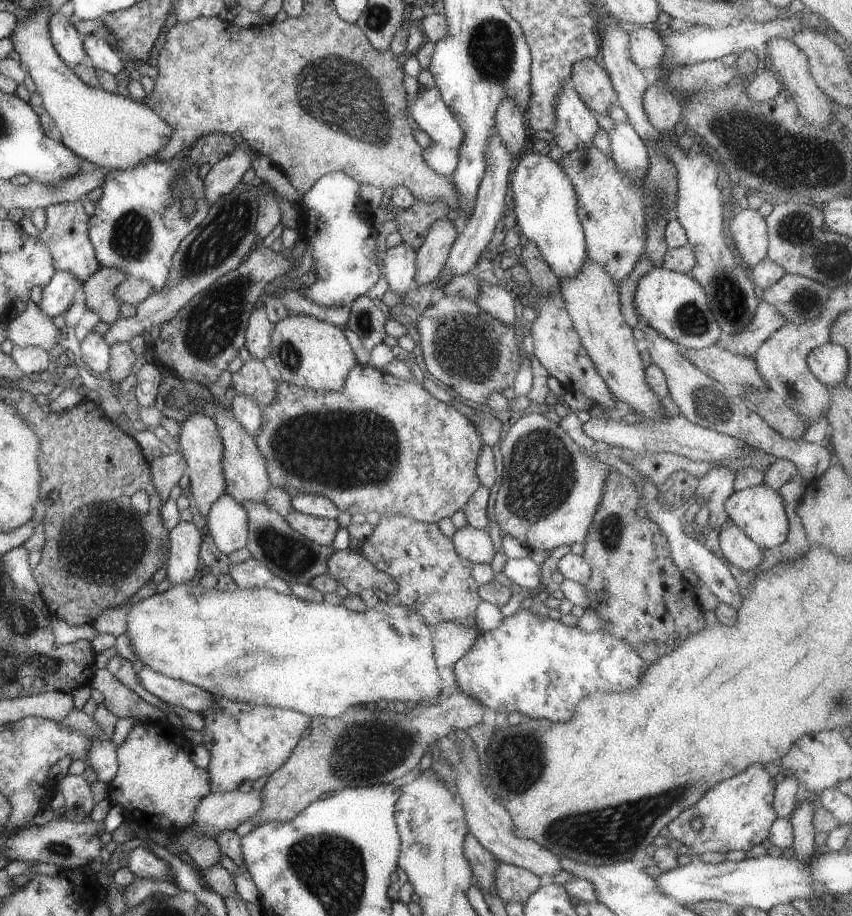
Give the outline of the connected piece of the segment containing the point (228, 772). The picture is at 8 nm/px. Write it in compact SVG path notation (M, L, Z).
M216 697L215 698L215 706L211 707L202 717L206 722L206 728L201 730L201 733L204 738L204 746L210 751L211 761L209 766L207 767L207 771L209 772L209 781L211 786L211 792L215 793L225 793L228 791L236 791L238 787L244 783L246 780L254 780L256 781L260 776L270 776L277 768L280 768L290 756L292 749L298 744L298 741L302 738L304 734L304 730L308 728L308 724L310 724L310 716L305 715L304 713L299 713L298 711L291 711L290 709L283 708L274 708L274 707L265 707L265 706L256 706L249 705L248 703L239 703L238 701L229 701L224 697Z

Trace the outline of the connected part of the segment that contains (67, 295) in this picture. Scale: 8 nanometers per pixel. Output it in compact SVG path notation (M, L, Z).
M56 271L51 281L44 286L42 299L37 304L49 317L67 311L73 303L75 292L82 289L83 282L66 271Z

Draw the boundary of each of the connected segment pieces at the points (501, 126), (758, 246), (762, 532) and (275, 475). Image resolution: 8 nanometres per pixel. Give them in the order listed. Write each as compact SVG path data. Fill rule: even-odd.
M504 97L500 101L495 114L495 130L514 156L515 162L518 154L530 146L530 140L526 136L526 113L510 97Z
M740 208L736 216L726 226L731 244L740 254L740 259L749 269L767 256L769 234L767 220L758 209Z
M766 483L734 491L726 500L725 509L735 525L763 550L781 545L787 539L788 516L782 497L779 491Z
M356 364L347 374L344 384L338 391L313 391L312 389L293 386L293 384L284 381L276 382L276 384L277 395L269 405L261 409L262 424L259 433L256 433L255 436L258 450L264 457L272 487L282 487L292 496L300 494L322 495L324 498L331 500L340 512L345 512L351 517L356 513L367 515L370 512L378 512L379 515L388 516L403 514L411 516L415 521L425 523L438 523L444 517L451 517L468 502L468 499L479 487L477 460L480 452L482 452L482 447L485 445L484 440L482 440L477 428L468 420L467 416L458 412L452 405L436 399L422 387L420 382L400 379L370 365L360 366Z

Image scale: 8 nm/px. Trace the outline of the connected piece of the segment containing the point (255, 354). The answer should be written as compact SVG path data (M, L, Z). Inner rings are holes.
M263 303L256 306L245 330L245 346L252 358L262 360L271 355L271 332L274 325L266 317Z

